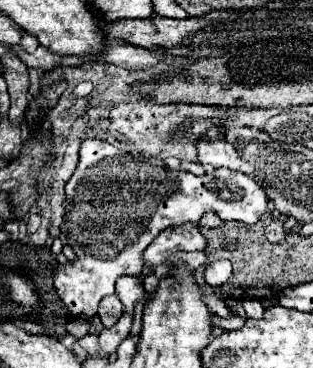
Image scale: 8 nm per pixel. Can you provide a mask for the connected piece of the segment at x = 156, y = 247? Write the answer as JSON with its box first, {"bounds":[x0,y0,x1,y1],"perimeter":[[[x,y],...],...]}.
{"bounds":[146,224,204,266],"perimeter":[[[196,224],[176,226],[174,230],[164,230],[148,248],[146,248],[146,262],[152,266],[162,264],[168,256],[186,250],[200,250],[204,246],[204,238]]]}

